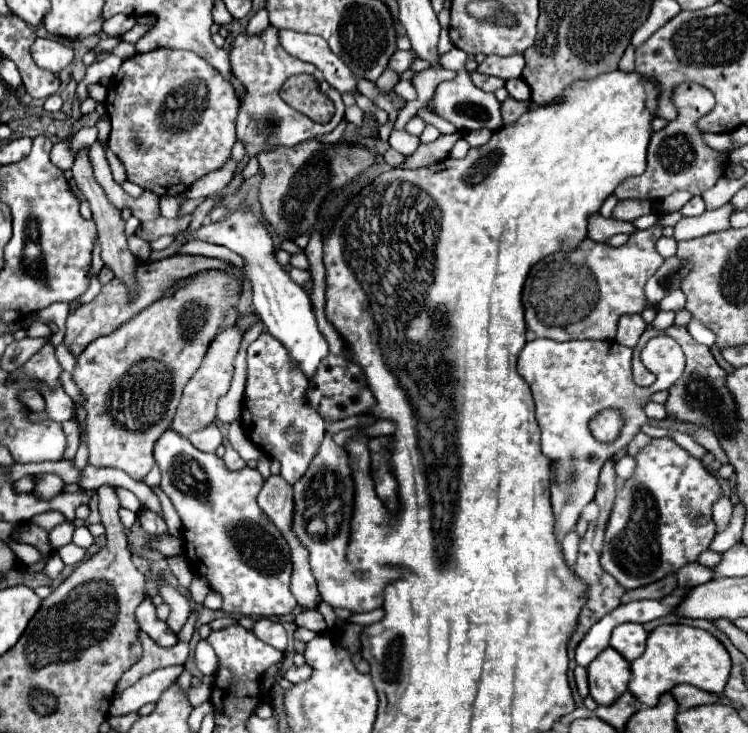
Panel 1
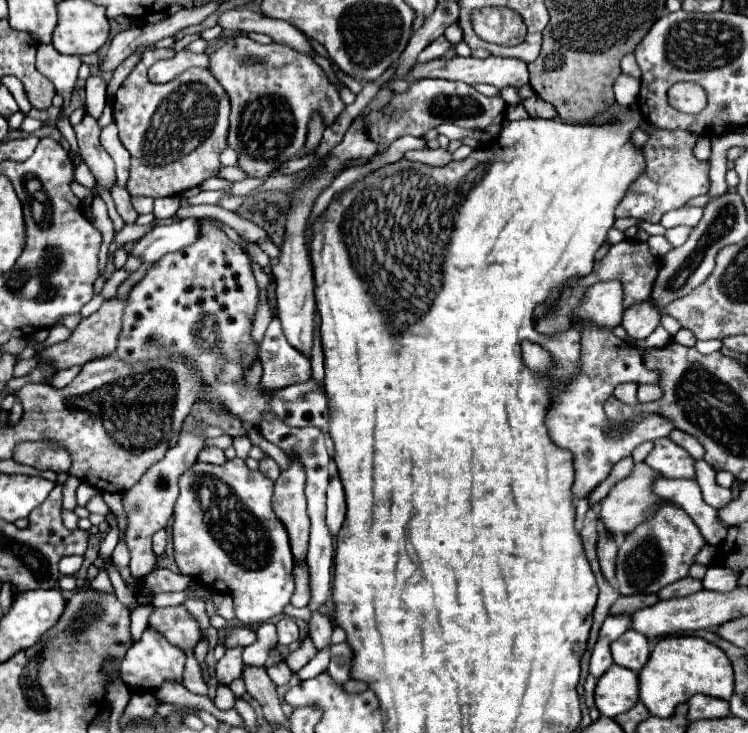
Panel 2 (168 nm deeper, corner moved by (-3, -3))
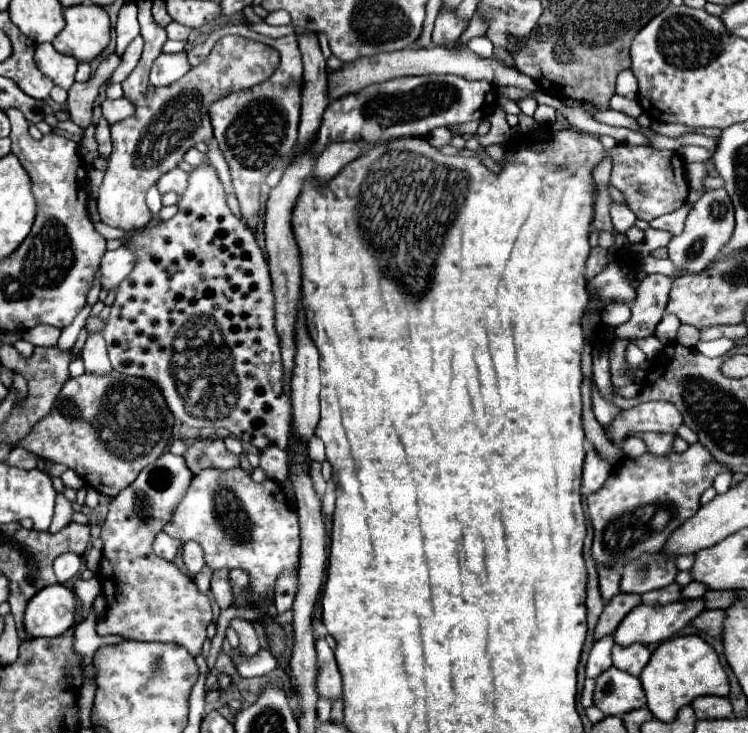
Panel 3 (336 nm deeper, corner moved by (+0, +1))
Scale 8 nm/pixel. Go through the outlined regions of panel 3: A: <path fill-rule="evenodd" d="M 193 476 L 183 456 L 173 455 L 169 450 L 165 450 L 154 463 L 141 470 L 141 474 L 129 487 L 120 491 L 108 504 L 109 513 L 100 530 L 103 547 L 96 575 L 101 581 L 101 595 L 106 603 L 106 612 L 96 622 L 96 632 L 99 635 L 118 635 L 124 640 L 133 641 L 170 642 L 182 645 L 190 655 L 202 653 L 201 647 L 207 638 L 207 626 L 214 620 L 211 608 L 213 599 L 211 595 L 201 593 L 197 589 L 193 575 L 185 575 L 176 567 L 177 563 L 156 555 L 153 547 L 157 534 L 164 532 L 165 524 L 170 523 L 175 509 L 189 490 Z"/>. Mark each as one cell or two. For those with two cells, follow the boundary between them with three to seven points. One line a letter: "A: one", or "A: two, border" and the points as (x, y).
A: one

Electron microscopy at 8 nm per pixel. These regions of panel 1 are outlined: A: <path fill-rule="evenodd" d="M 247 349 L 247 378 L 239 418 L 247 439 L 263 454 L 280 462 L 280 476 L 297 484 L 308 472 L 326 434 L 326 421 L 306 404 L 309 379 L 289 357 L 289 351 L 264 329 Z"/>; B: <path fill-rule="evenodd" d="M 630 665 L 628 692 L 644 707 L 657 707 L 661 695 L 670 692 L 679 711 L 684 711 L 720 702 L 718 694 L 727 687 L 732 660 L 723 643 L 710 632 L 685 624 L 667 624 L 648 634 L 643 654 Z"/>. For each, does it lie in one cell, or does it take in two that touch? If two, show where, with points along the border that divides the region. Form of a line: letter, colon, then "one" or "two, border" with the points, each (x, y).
A: one
B: two, border (669, 691), (678, 684), (686, 683), (717, 694)

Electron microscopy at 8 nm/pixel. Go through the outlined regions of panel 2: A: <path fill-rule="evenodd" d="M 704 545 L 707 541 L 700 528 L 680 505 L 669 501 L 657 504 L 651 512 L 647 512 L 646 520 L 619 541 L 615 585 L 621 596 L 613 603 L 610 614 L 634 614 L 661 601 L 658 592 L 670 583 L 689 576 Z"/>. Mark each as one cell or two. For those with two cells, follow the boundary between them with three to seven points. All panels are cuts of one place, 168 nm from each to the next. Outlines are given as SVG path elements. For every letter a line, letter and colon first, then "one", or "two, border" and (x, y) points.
A: two, border (657, 594), (635, 593), (621, 596)

